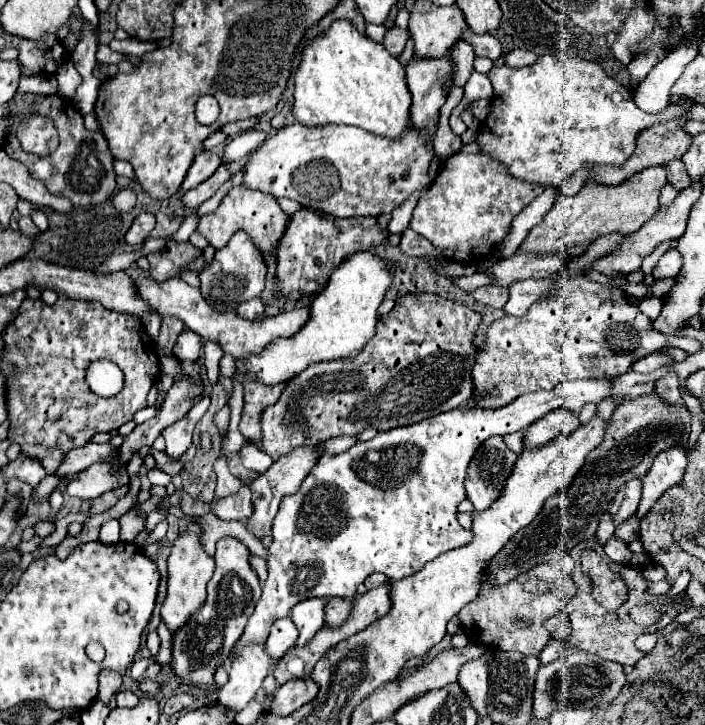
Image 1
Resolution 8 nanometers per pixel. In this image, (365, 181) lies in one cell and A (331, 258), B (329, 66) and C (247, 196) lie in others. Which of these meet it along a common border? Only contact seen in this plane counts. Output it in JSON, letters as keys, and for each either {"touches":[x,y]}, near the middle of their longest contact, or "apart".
{"A":{"touches":[338,217]},"B":{"touches":[354,126]},"C":{"touches":[256,189]}}

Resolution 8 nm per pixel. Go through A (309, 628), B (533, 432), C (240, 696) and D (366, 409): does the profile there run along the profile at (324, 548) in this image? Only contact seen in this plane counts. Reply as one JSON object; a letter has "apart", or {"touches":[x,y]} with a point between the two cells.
{"A":{"touches":[307,598]},"B":{"touches":[552,410]},"C":{"touches":[248,643]},"D":{"touches":[422,420]}}

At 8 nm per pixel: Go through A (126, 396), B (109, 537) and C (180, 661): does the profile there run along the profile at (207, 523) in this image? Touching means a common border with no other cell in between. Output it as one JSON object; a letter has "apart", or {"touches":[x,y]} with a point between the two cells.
{"A":"apart","B":"apart","C":{"touches":[235,538]}}

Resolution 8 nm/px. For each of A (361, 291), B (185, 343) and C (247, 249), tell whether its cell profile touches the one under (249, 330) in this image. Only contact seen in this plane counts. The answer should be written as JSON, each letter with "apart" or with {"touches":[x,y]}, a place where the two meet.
{"A":{"touches":[280,337]},"B":{"touches":[195,331]},"C":{"touches":[213,306]}}

